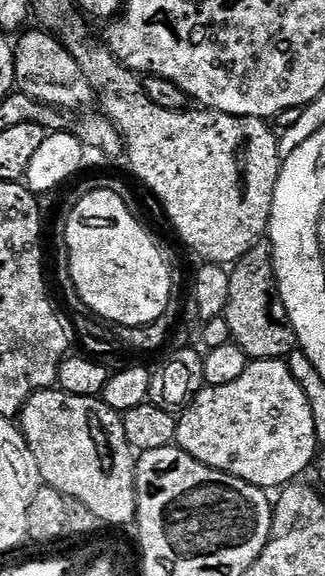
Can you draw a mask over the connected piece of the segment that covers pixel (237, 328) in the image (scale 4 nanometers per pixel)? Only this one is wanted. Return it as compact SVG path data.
M258 242L243 258L232 265L229 273L231 294L223 324L229 327L232 343L254 360L285 360L298 347L295 330L287 323L285 307L277 292L277 275L273 269L273 250L268 243Z

